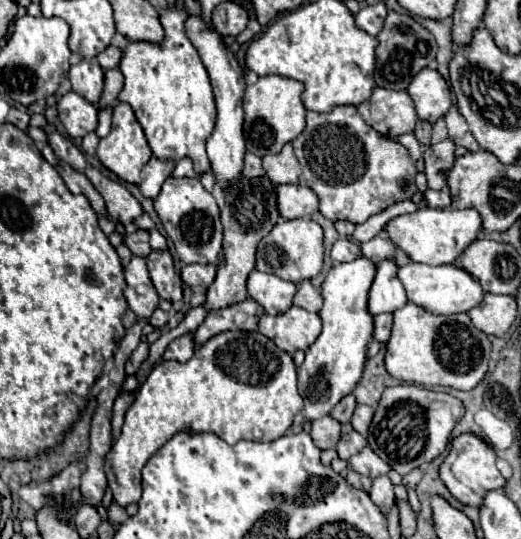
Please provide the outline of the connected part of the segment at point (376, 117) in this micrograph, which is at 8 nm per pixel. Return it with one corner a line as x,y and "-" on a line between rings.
374,88
370,98
358,104
356,108
364,122
380,134
408,134
418,122
414,104
406,92

